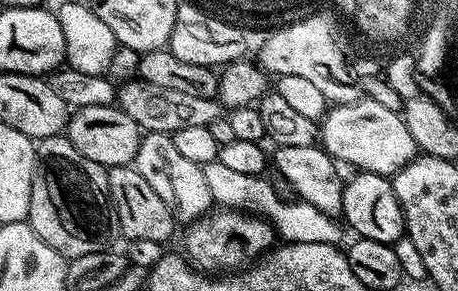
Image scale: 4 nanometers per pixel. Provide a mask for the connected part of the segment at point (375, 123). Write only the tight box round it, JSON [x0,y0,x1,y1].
[320,96,419,176]

